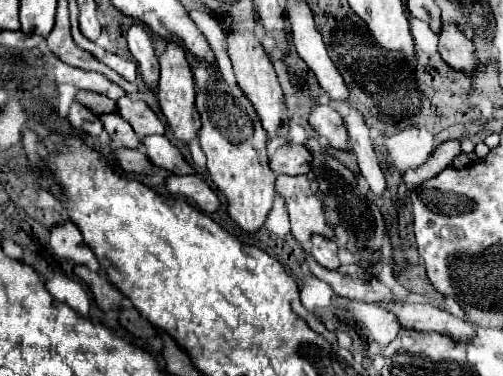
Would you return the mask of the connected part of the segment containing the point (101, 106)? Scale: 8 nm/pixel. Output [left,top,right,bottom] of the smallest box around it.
[77,91,115,115]

